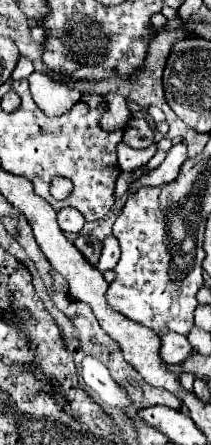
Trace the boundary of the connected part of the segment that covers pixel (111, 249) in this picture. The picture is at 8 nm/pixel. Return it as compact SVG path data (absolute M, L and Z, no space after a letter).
M114 236L106 238L106 240L102 242L102 244L104 244L104 246L102 246L100 262L98 262L98 266L96 266L100 274L104 274L106 270L114 268L114 266L116 266L116 262L118 262L118 258L120 258L120 248L118 248L118 240L116 240Z

